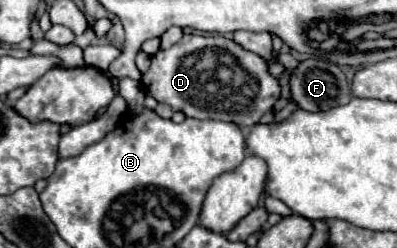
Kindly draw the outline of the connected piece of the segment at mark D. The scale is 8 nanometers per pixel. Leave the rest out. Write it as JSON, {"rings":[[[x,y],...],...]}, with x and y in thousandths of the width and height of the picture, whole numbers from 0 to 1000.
{"rings":[[[461,141],[451,173],[380,230],[380,270],[360,294],[355,343],[370,383],[421,415],[436,448],[461,448],[491,480],[587,488],[602,512],[652,496],[652,472],[683,448],[703,399],[703,335],[673,294],[673,246],[557,141]]]}

